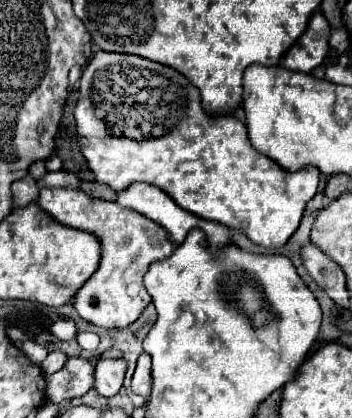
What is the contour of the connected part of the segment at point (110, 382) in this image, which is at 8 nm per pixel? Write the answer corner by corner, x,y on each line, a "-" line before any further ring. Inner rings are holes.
122,358
118,360
98,360
94,366
94,390
106,398
118,394
122,388
126,372
126,362

